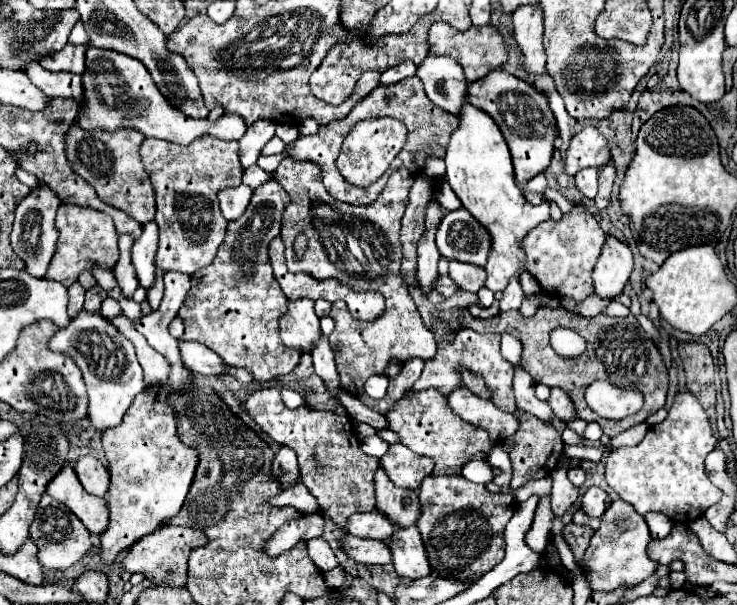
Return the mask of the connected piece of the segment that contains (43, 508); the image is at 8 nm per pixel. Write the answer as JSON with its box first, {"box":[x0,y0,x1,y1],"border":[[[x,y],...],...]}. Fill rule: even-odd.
{"box":[30,495,92,571],"border":[[[42,495],[42,501],[36,511],[36,519],[30,525],[30,537],[38,547],[38,563],[50,571],[66,571],[76,561],[80,561],[92,547],[92,537],[86,533],[86,527],[66,505],[54,501],[50,495]]]}

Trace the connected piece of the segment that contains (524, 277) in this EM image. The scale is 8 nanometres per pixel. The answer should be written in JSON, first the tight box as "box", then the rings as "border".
{"box":[520,271,542,295],"border":[[[528,271],[520,275],[520,285],[522,285],[522,289],[524,289],[526,295],[532,295],[532,293],[540,293],[542,291],[542,287],[538,285],[538,281]]]}

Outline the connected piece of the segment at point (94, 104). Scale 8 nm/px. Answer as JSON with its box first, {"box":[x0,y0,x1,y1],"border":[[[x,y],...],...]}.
{"box":[78,47,246,145],"border":[[[88,47],[86,51],[86,71],[82,75],[84,87],[86,87],[86,109],[82,109],[78,125],[84,129],[106,129],[114,131],[120,127],[132,127],[142,131],[146,137],[172,141],[178,145],[190,145],[196,137],[202,135],[214,135],[224,141],[238,141],[244,131],[246,123],[238,113],[224,113],[216,121],[208,119],[192,119],[184,113],[178,113],[162,93],[158,93],[158,87],[152,85],[150,73],[146,73],[146,67],[132,57],[120,55],[116,51]]]}

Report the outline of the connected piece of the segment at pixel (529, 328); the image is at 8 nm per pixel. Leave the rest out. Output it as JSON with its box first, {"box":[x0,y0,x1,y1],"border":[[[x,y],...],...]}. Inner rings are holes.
{"box":[460,307,668,437],"border":[[[542,307],[538,309],[530,319],[524,319],[520,311],[506,311],[500,313],[498,317],[492,319],[476,319],[470,315],[468,309],[460,309],[460,329],[474,329],[478,333],[508,333],[514,335],[522,343],[522,357],[520,357],[520,367],[532,375],[536,383],[544,383],[548,387],[560,387],[564,389],[570,399],[576,405],[576,415],[584,421],[596,421],[602,431],[608,437],[616,437],[618,433],[626,431],[632,425],[638,425],[646,421],[648,415],[656,413],[658,409],[664,407],[666,403],[666,391],[668,391],[668,373],[666,365],[660,357],[660,351],[652,339],[644,333],[644,329],[638,325],[634,315],[628,317],[608,317],[604,313],[586,319],[578,317],[574,313],[568,313],[564,309],[548,309]],[[562,325],[572,325],[572,331],[580,333],[586,339],[586,351],[580,357],[566,359],[554,353],[550,345],[550,331]],[[598,379],[612,379],[612,383],[620,383],[624,389],[636,389],[644,395],[644,407],[640,413],[630,415],[622,421],[612,421],[612,419],[602,419],[598,417],[592,409],[588,409],[584,401],[584,391],[590,383]]]}

